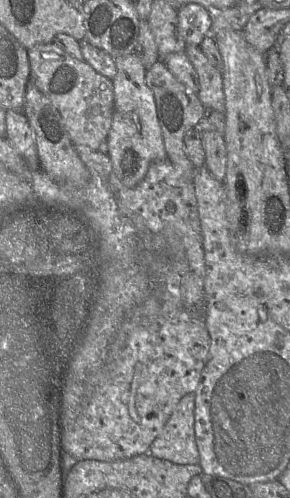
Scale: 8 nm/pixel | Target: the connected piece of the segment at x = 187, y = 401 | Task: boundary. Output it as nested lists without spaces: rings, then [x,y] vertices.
[[[194,393],[187,394],[174,408],[162,432],[152,443],[149,454],[175,465],[199,465],[194,412]]]

